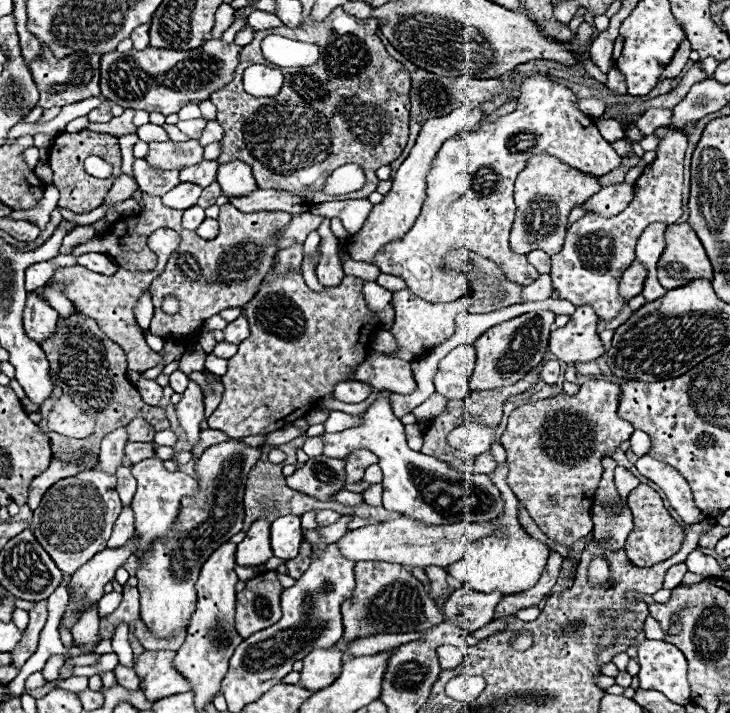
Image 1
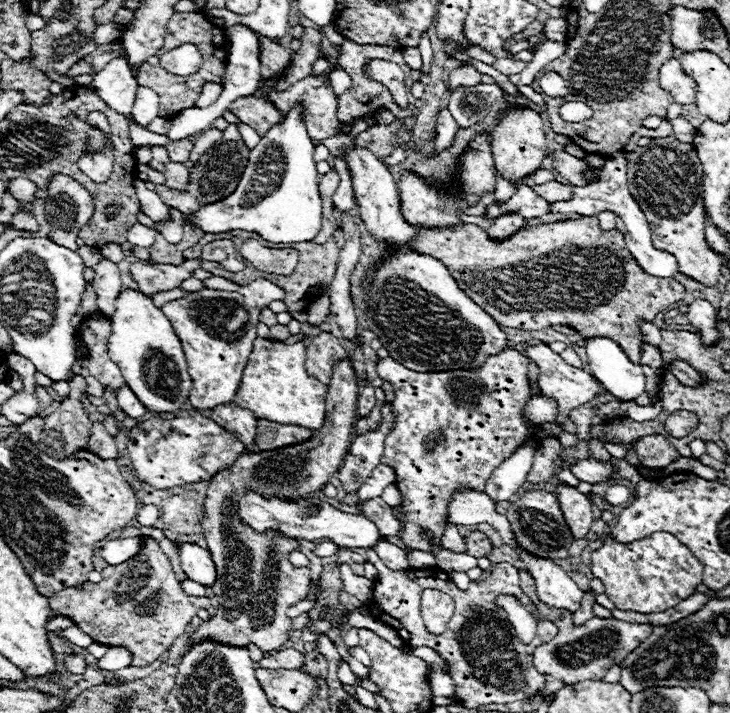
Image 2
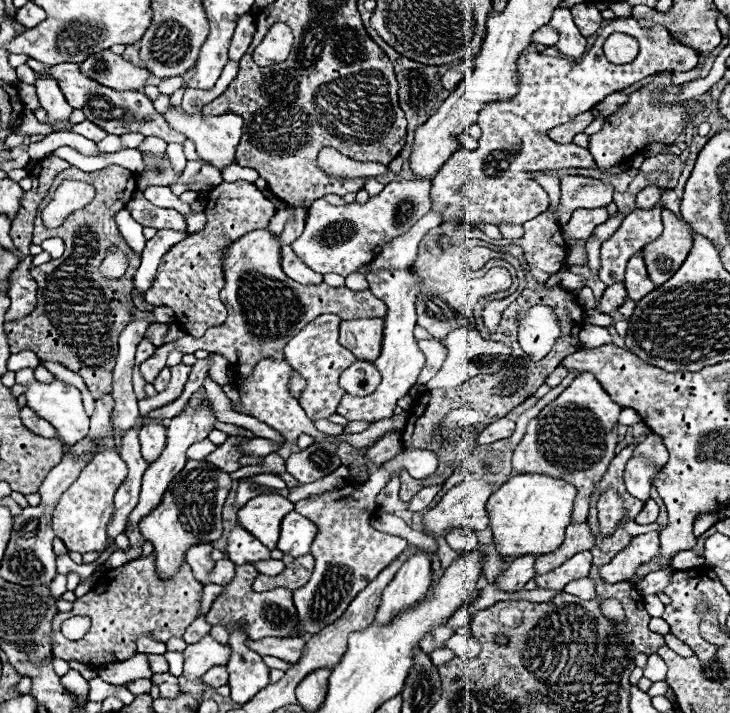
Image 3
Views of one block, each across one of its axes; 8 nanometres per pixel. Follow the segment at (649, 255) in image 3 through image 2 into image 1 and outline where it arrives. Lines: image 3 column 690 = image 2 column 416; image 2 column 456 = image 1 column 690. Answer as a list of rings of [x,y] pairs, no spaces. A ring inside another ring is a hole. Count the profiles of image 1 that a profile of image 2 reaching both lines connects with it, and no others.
[[[670,224],[666,230],[666,250],[658,262],[660,284],[672,290],[698,278],[714,280],[714,270],[702,242],[690,224]]]

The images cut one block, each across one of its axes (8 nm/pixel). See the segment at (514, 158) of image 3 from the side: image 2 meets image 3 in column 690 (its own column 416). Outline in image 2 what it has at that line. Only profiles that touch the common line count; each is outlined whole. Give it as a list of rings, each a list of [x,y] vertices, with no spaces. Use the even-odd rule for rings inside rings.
[[[416,48],[402,50],[402,54],[404,54],[404,60],[406,60],[406,64],[410,68],[414,68],[414,70],[420,70],[422,68],[422,56],[420,56],[420,52]]]

